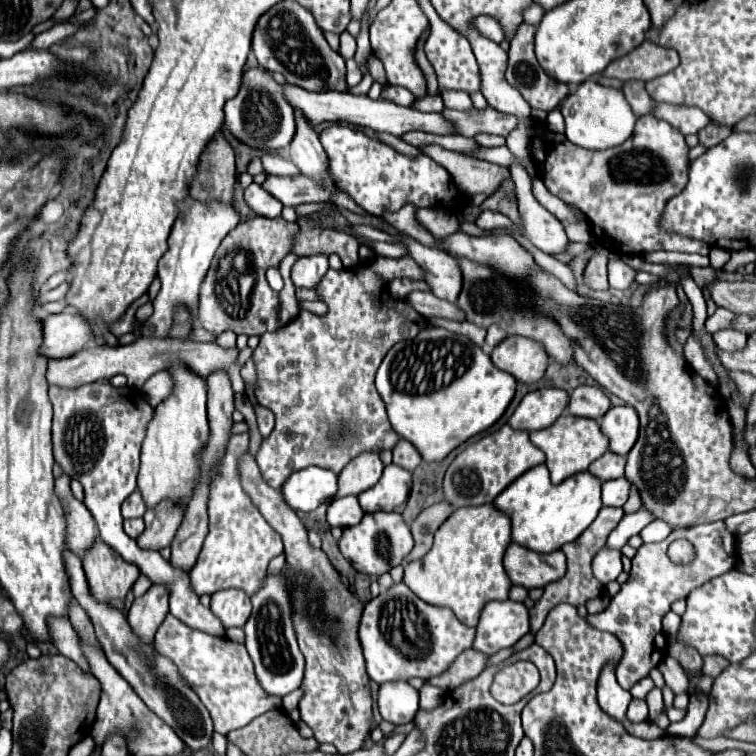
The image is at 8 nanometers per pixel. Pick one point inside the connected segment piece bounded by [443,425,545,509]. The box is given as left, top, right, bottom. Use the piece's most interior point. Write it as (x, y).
(478, 474)

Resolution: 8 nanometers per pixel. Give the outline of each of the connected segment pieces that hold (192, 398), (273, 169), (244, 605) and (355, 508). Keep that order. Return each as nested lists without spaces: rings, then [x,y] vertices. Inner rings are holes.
[[[167,369],[173,373],[175,385],[173,393],[161,401],[153,411],[153,417],[145,431],[145,441],[141,445],[141,471],[139,471],[139,491],[147,507],[155,507],[163,499],[181,503],[183,507],[191,499],[191,491],[199,477],[197,453],[205,447],[209,439],[209,421],[207,421],[207,389],[205,379],[189,369]]]
[[[263,153],[261,155],[261,163],[263,163],[263,169],[271,175],[297,175],[299,169],[289,161],[289,159],[283,159],[279,157],[277,153]]]
[[[223,589],[211,595],[211,611],[225,627],[243,627],[251,615],[251,601],[241,589]]]
[[[349,495],[349,497],[341,497],[341,499],[333,499],[329,503],[327,509],[327,521],[331,527],[353,527],[361,521],[363,517],[363,509],[357,501],[357,497]]]

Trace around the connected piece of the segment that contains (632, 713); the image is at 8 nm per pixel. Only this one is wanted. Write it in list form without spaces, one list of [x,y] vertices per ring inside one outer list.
[[[633,699],[629,703],[629,709],[627,709],[627,719],[631,723],[641,723],[641,721],[647,721],[647,703],[643,699]]]

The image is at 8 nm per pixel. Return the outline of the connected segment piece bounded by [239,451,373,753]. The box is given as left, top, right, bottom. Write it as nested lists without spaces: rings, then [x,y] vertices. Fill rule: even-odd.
[[[249,451],[241,455],[239,471],[245,493],[249,493],[251,501],[257,505],[267,523],[281,535],[285,545],[289,565],[285,577],[293,597],[293,625],[299,649],[307,661],[301,685],[305,695],[299,701],[301,719],[313,729],[313,737],[319,743],[331,743],[339,753],[353,753],[363,747],[373,727],[369,675],[365,671],[365,659],[357,637],[363,603],[345,589],[329,557],[321,549],[313,549],[309,545],[301,519],[283,501],[281,493],[261,479],[255,457]]]

